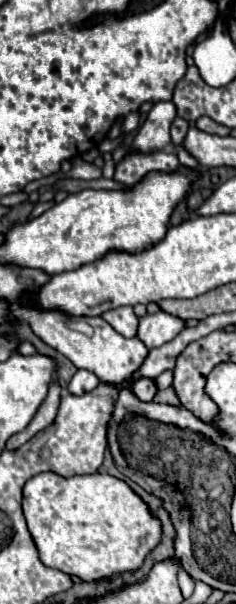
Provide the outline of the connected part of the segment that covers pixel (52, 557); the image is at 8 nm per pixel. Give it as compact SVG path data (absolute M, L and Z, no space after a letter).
M40 473L24 485L22 507L42 563L60 569L66 575L76 575L82 581L96 581L102 577L140 569L146 555L156 549L162 539L160 519L152 515L148 505L122 479L108 473L80 475L70 479L54 473Z

